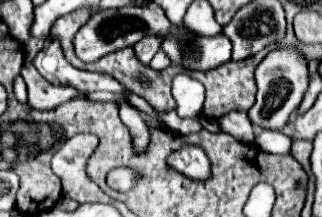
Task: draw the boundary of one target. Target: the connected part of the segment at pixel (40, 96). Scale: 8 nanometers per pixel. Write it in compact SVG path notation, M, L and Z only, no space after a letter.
M27 62L23 66L21 76L23 76L23 80L27 84L27 92L29 92L27 104L35 110L53 110L53 108L61 106L63 102L79 96L79 92L75 92L75 88L47 84L47 80L33 68L31 62Z

